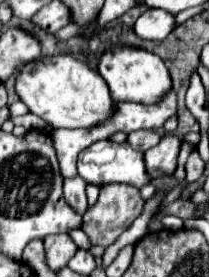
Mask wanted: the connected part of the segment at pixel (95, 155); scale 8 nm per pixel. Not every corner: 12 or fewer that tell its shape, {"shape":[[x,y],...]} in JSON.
{"shape":[[98,141],[78,157],[86,183],[148,183],[144,155]]}

